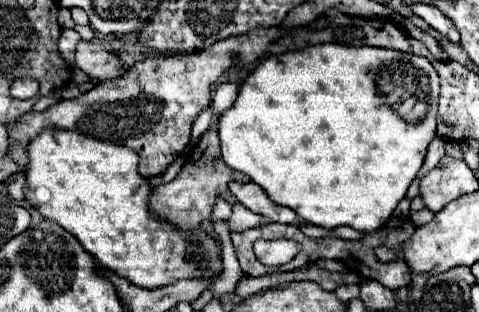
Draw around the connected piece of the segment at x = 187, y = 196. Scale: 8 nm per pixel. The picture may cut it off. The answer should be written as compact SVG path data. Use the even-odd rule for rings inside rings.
M208 130L200 138L200 142L192 150L192 154L188 156L188 160L186 160L184 168L180 170L178 178L174 178L172 182L162 184L162 186L152 190L152 194L150 194L150 208L152 208L154 214L158 214L162 218L168 218L174 226L198 228L200 222L212 214L210 210L214 208L218 196L228 200L230 204L236 204L236 198L228 190L228 182L230 180L244 180L246 182L246 174L236 172L236 170L232 170L232 168L228 168L224 164L222 154L220 154L218 132L216 130ZM196 206L198 206L198 210L206 210L206 212L196 212Z

